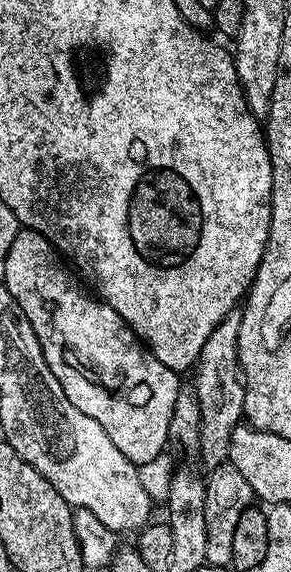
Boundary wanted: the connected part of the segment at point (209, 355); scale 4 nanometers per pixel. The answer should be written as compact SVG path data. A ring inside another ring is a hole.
M240 312L228 313L219 327L215 327L211 335L207 335L207 343L203 343L203 351L192 374L194 377L191 390L197 397L201 416L200 464L209 471L228 462L233 428L245 415L245 378L241 376L239 363L240 322Z

